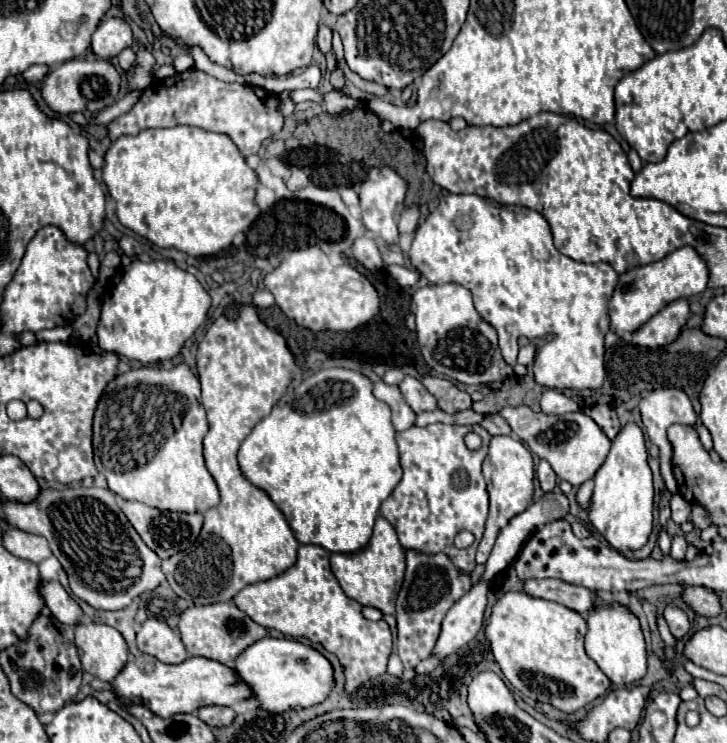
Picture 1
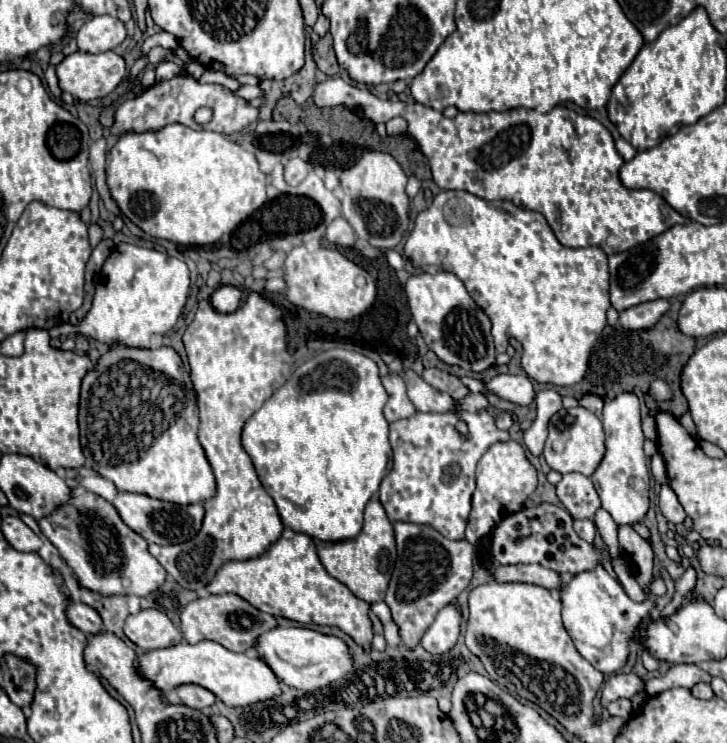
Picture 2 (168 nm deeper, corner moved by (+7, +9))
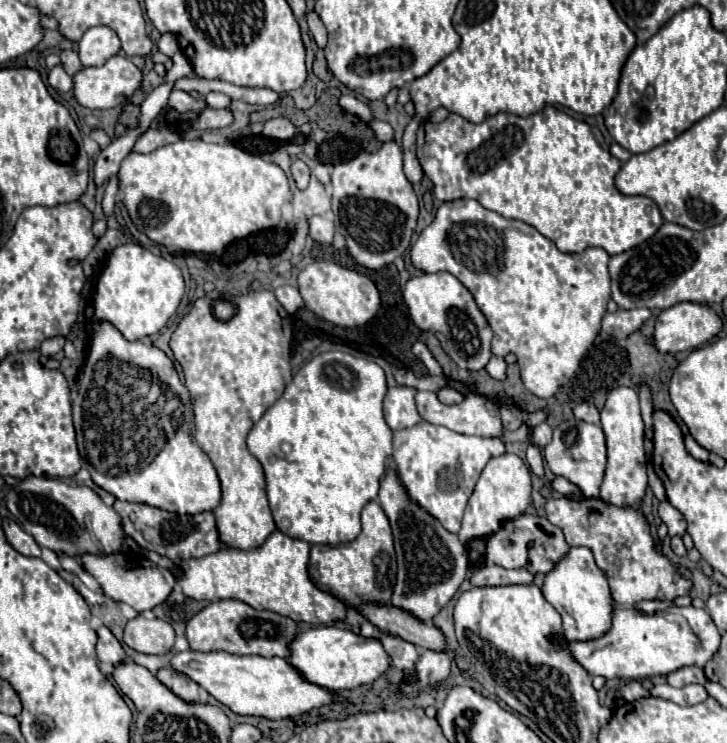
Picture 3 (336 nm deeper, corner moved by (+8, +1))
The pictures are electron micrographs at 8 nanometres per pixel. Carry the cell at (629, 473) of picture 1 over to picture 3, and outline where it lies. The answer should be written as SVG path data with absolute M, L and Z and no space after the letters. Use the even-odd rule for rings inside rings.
M614 388L602 408L602 430L606 434L608 446L608 466L604 482L600 486L600 498L614 506L632 506L644 498L648 488L646 478L646 454L644 454L644 424L638 404L638 394L634 388Z

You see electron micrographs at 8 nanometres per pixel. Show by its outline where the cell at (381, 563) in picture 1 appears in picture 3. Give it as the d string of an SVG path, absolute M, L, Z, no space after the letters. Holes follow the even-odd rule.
M376 500L364 506L362 532L356 540L340 546L314 544L310 548L308 574L320 590L334 594L336 598L346 600L348 604L360 604L360 602L388 604L390 602L390 596L396 584L396 554L394 554L392 530L390 530L388 518ZM374 558L378 560L378 568L374 564ZM376 574L378 574L378 580L376 580Z

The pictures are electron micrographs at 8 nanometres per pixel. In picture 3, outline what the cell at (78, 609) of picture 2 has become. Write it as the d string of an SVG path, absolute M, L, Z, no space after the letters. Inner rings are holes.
M102 626L102 628L98 630L98 644L96 644L96 650L98 650L100 662L110 662L112 666L130 662L130 658L126 656L124 648L120 646L120 642L114 638L114 634L112 634L106 626Z

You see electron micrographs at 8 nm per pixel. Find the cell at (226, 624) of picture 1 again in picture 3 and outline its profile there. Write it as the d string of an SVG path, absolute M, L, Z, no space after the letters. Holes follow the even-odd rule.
M218 600L200 610L186 626L186 636L192 650L214 652L224 650L230 654L258 654L258 656L280 656L290 658L290 642L298 634L298 624L282 614L270 610L254 610L240 600Z

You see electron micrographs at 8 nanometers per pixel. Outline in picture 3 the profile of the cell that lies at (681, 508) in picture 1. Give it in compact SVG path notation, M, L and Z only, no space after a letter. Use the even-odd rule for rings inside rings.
M660 502L658 514L660 514L662 522L668 526L668 534L670 536L684 536L686 520L674 506L670 506L670 502Z

